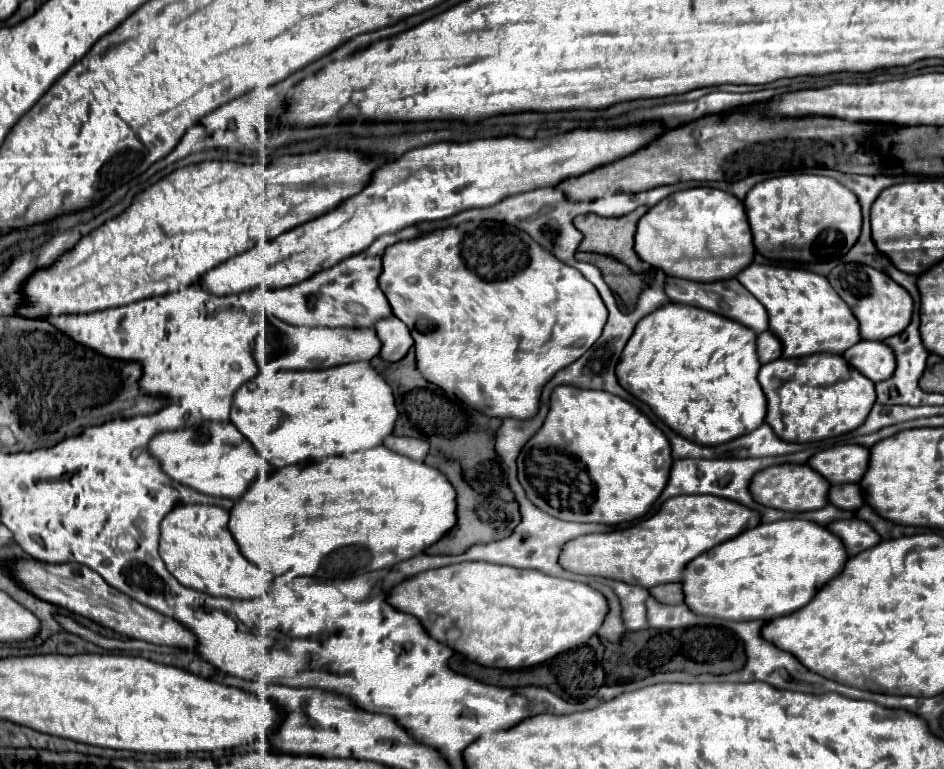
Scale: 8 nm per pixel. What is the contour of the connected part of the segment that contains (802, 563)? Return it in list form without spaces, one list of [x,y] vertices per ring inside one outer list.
[[[790,519],[790,521],[776,521],[776,523],[760,523],[758,527],[754,527],[754,529],[748,529],[748,531],[744,531],[744,533],[740,533],[738,537],[734,537],[734,539],[730,539],[730,541],[724,541],[724,543],[720,543],[720,545],[716,545],[714,549],[710,549],[708,553],[702,553],[700,557],[696,557],[692,563],[688,563],[686,565],[686,569],[684,569],[684,577],[682,577],[682,591],[684,591],[684,603],[688,605],[688,609],[692,609],[692,613],[696,613],[698,617],[710,617],[710,619],[718,619],[716,621],[716,625],[702,625],[702,626],[717,626],[722,627],[722,621],[734,621],[734,623],[744,623],[744,621],[772,621],[772,619],[776,619],[776,617],[782,617],[782,615],[788,615],[788,613],[794,613],[796,609],[802,609],[804,605],[808,605],[808,601],[832,579],[832,577],[836,577],[836,573],[840,573],[840,569],[844,569],[844,563],[846,563],[846,559],[848,559],[848,555],[844,553],[844,545],[840,545],[840,539],[838,537],[834,537],[834,533],[828,533],[828,529],[826,527],[822,527],[822,525],[818,525],[818,523],[812,523],[812,521],[802,521],[802,519]]]

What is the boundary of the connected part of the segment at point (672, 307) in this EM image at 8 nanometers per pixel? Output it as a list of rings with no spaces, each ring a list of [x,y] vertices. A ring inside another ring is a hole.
[[[666,303],[638,321],[616,365],[618,383],[628,393],[646,403],[674,433],[698,445],[722,445],[764,423],[766,397],[756,379],[758,371],[752,329],[676,303]]]

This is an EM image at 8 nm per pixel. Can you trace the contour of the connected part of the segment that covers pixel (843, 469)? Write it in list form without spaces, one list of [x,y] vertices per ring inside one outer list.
[[[836,445],[812,455],[808,465],[826,481],[858,483],[864,469],[868,469],[868,449],[860,445]]]

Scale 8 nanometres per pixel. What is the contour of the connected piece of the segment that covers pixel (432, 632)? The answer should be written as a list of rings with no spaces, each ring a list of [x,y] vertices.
[[[482,561],[422,571],[392,587],[386,601],[398,611],[414,615],[432,639],[458,653],[464,645],[470,661],[498,669],[534,667],[586,643],[598,633],[608,613],[604,595],[590,585]]]

